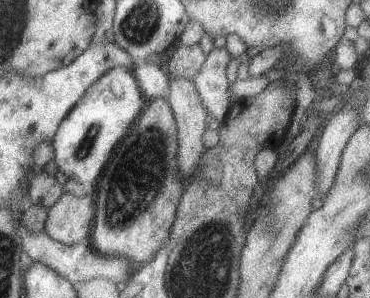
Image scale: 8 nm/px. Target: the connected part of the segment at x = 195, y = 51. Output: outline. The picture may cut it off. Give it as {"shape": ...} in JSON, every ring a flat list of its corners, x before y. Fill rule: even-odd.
{"shape":[[201,44,178,45,169,63,166,65,166,72,170,77,183,76,193,80,203,67,205,60,206,53]]}

